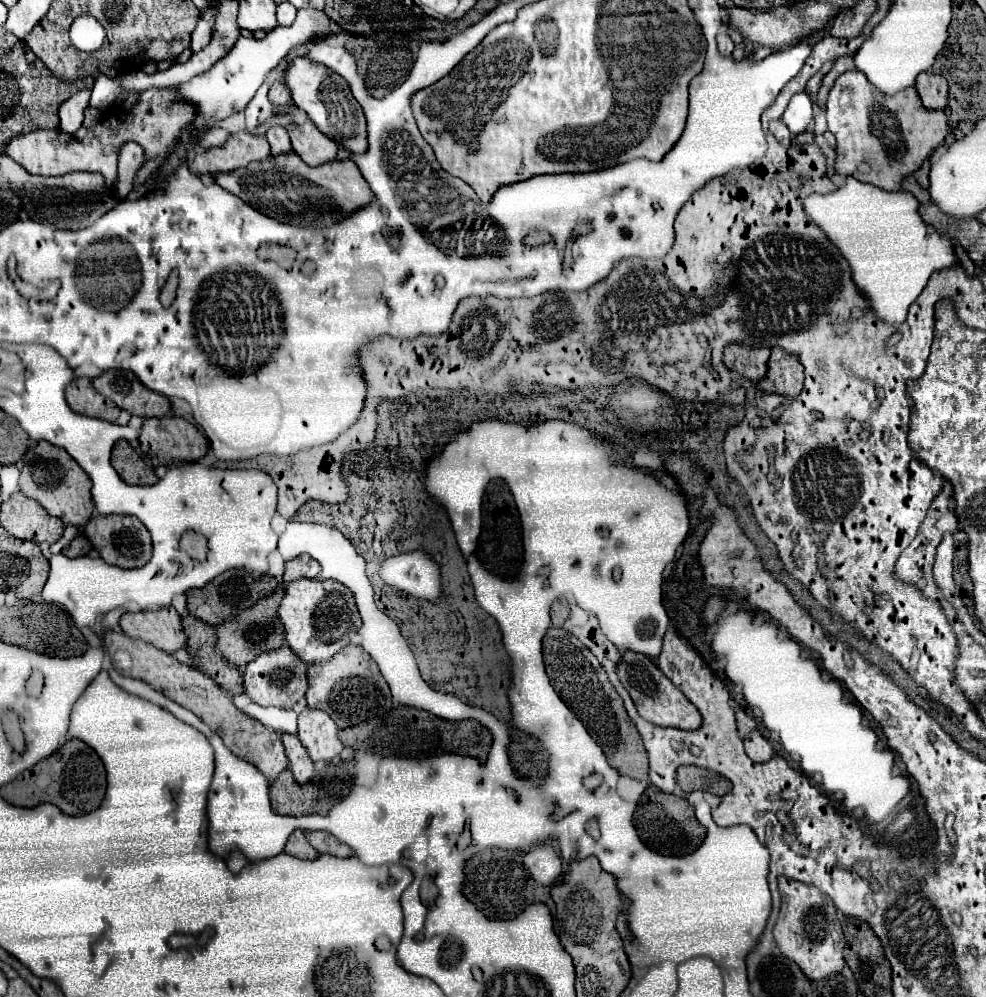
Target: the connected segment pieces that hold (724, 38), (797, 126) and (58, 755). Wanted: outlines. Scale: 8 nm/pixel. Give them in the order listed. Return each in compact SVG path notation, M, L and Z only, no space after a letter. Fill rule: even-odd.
M721 30L717 34L717 50L721 56L729 56L733 52L733 40L729 38L729 34L725 30Z
M801 92L801 94L795 94L791 98L791 102L789 102L789 106L787 106L781 120L791 130L791 134L797 136L803 130L807 130L811 118L813 118L813 102L811 102L811 98L807 94Z
M71 738L57 752L53 752L45 760L37 762L33 768L19 774L13 782L5 784L1 788L1 796L9 804L17 806L37 806L41 802L51 802L65 814L87 814L101 804L105 788L105 768L97 752L81 740Z

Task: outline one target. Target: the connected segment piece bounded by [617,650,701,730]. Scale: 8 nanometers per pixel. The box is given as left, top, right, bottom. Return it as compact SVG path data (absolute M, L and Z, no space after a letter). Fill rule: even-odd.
M625 650L621 656L621 662L617 664L617 676L625 686L625 690L631 694L637 712L645 720L657 726L675 726L681 730L695 730L701 726L701 714L697 712L697 708L685 698L681 690L675 688L675 684L645 654Z

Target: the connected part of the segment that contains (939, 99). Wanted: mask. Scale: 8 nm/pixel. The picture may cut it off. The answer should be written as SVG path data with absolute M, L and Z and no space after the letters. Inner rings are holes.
M921 72L915 84L925 108L947 108L947 80L933 72Z

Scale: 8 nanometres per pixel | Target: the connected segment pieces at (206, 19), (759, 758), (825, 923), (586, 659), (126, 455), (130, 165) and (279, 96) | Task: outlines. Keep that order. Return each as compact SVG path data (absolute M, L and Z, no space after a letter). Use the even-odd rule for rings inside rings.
M213 10L201 14L201 20L199 20L197 28L195 28L193 34L191 34L191 46L189 46L189 48L191 48L193 52L201 50L201 48L209 42L211 32L213 32Z
M753 730L749 736L745 736L745 752L755 762L767 762L773 758L773 748L759 730Z
M779 876L781 910L773 926L773 936L789 960L793 960L811 980L823 980L843 968L843 932L839 932L839 918L835 904L819 888Z
M549 628L543 638L543 658L547 676L559 694L559 698L571 708L571 712L583 722L591 738L601 746L601 750L607 754L607 762L623 776L629 776L633 780L645 782L649 762L645 756L645 748L641 744L641 736L635 728L635 724L629 720L621 696L615 692L613 684L609 682L603 666L595 658L595 654L579 642L575 636L571 636L565 628Z
M119 440L115 444L111 464L119 472L119 476L129 484L155 484L157 482L155 470L145 462L141 454L133 450L133 446L127 440Z
M129 142L121 148L118 158L119 182L117 183L114 197L122 201L133 190L134 178L139 172L139 166L143 164L143 150L139 144Z
M275 82L271 88L269 88L269 100L275 108L279 110L285 110L291 106L291 94L289 94L289 88L285 82Z

